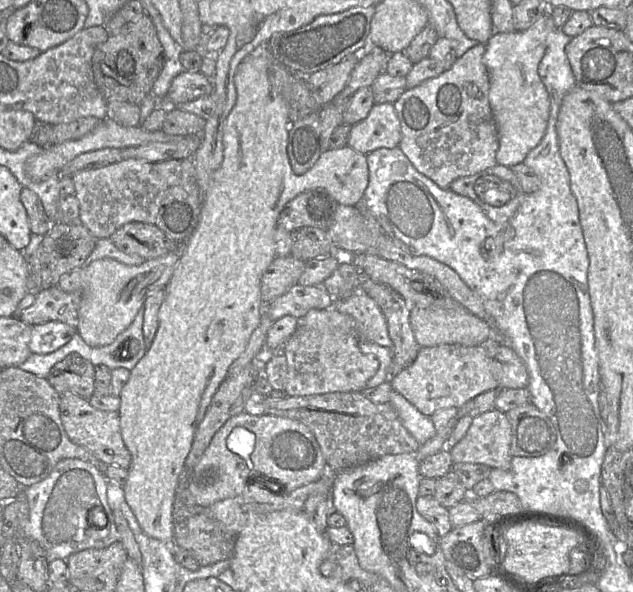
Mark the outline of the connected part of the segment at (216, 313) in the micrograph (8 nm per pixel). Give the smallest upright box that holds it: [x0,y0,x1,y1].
[118,48,369,546]

